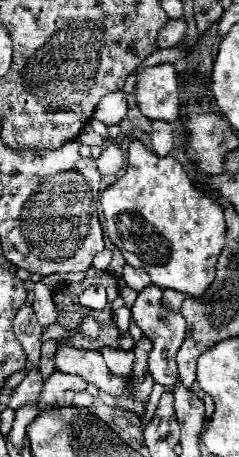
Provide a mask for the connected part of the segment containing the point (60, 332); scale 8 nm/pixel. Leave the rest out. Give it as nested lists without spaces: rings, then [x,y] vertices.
[[[51,326],[43,332],[41,336],[41,342],[47,342],[47,340],[60,340],[65,338],[65,336],[73,336],[77,333],[76,329],[63,328],[62,326]]]

